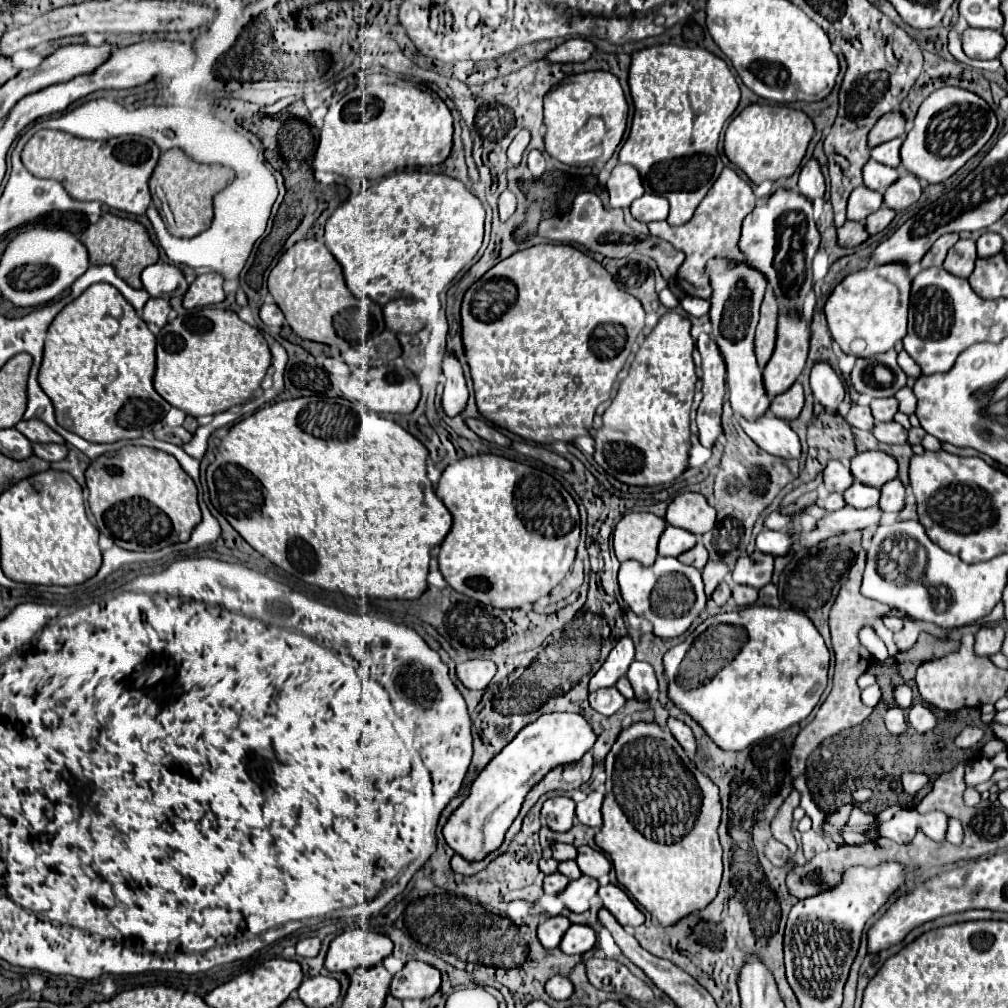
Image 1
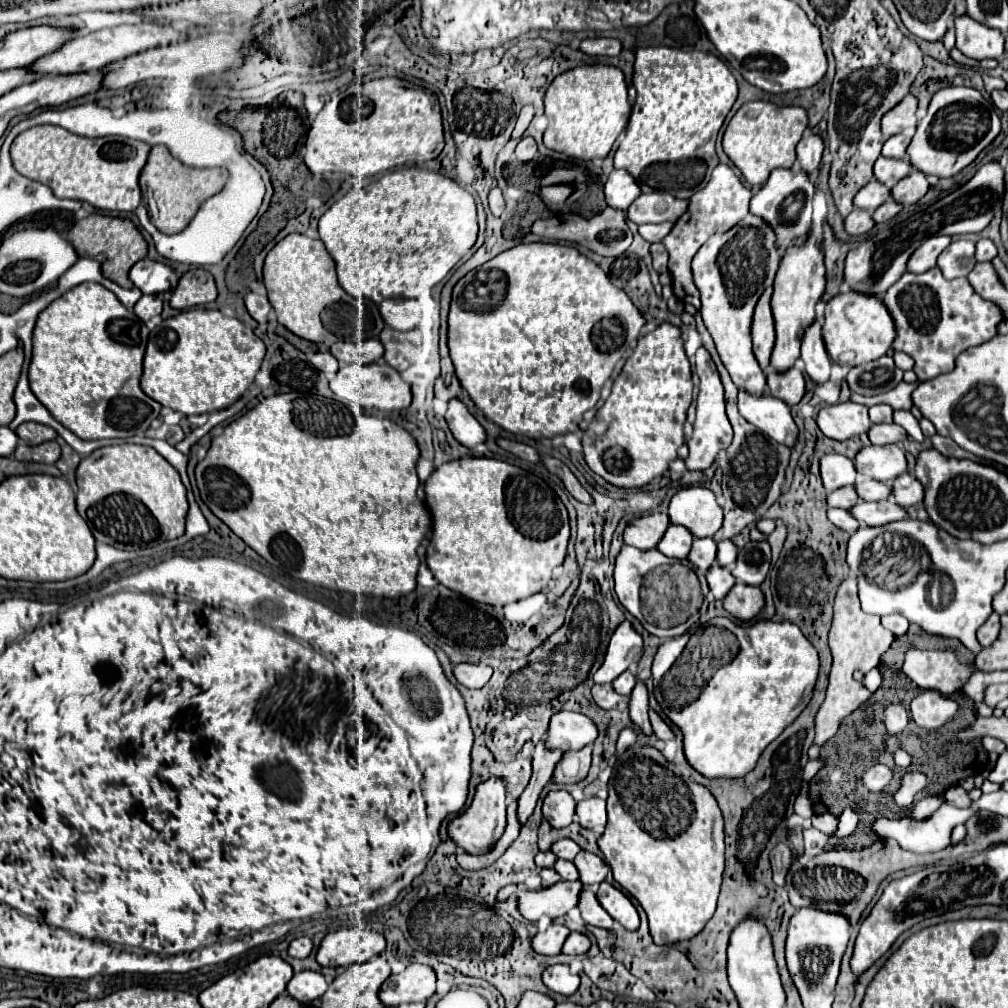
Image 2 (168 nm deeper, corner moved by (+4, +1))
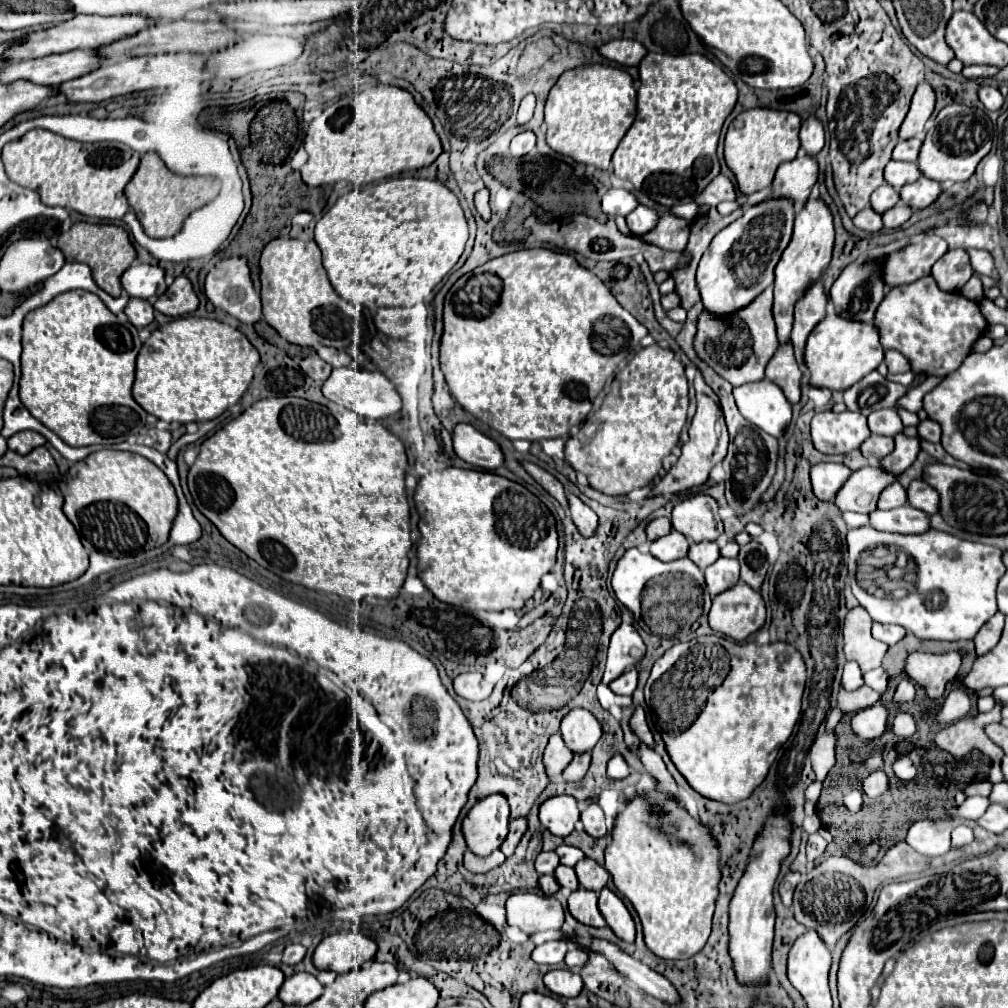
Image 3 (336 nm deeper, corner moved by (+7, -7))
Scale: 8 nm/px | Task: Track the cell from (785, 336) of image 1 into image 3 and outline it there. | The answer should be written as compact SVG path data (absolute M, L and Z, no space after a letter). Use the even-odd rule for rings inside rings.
M808 200L806 206L796 214L794 220L794 234L784 250L778 266L776 266L776 282L774 282L774 322L780 344L788 344L790 332L792 332L792 316L794 316L794 304L798 298L804 296L804 290L812 286L812 282L818 282L824 268L830 264L834 246L834 226L832 226L832 214L826 208L822 200Z

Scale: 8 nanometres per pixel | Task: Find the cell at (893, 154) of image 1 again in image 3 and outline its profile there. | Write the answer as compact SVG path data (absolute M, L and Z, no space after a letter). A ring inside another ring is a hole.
M918 136L910 138L910 140L902 140L894 146L892 150L892 160L900 160L900 162L916 162L918 150L920 150L922 140Z

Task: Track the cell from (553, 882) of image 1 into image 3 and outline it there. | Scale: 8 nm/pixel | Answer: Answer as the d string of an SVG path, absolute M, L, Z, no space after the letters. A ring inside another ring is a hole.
M540 876L538 882L540 882L540 888L542 888L542 892L546 896L552 896L552 894L556 894L560 890L560 886L558 886L558 882L556 882L554 876Z

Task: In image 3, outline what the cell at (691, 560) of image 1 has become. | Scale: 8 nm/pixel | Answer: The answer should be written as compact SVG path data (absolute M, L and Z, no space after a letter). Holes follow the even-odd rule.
M700 542L700 544L692 544L688 558L700 566L700 570L704 570L706 566L714 564L718 560L720 552L718 552L718 544L716 542Z

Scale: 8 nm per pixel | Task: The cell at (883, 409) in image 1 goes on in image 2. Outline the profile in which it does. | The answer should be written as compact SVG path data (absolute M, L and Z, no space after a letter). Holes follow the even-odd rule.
M875 404L869 408L869 416L871 416L873 424L893 422L893 408L889 404Z

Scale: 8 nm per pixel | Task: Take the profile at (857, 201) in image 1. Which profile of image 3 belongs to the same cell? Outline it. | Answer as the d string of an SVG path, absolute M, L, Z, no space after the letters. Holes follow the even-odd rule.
M882 184L876 192L872 192L872 196L870 196L870 206L872 206L872 210L876 210L878 214L882 214L882 212L886 212L888 208L892 208L898 200L900 200L898 192L896 192L890 184Z

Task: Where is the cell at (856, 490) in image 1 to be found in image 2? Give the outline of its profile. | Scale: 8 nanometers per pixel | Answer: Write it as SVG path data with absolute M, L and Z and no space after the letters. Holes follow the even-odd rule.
M859 474L855 486L859 486L859 494L863 494L863 500L887 500L893 496L891 484L877 482L873 478L863 478L863 474Z

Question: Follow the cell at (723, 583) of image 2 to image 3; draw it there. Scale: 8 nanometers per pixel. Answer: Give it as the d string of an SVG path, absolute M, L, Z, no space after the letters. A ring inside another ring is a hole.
M718 558L716 564L706 568L706 586L710 596L716 596L738 584L738 560Z

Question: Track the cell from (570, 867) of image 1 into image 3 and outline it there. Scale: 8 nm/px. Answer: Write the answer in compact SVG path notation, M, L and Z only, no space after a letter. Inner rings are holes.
M558 866L556 872L554 872L558 884L566 890L576 890L580 884L578 884L578 878L574 874L574 868L568 868L568 866Z

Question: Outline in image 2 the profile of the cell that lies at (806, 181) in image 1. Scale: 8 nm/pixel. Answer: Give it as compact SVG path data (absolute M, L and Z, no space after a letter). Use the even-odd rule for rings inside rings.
M819 134L805 136L805 138L797 144L797 162L799 162L801 168L807 170L807 172L811 172L815 166L819 166L821 154L823 154L823 140L821 140Z

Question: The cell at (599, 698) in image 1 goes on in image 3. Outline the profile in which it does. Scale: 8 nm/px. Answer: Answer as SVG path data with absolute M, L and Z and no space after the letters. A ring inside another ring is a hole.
M600 684L600 686L598 686L598 700L600 700L600 704L602 704L604 710L608 710L608 708L614 706L614 704L616 704L616 706L630 706L630 704L632 704L630 698L614 694L606 684Z

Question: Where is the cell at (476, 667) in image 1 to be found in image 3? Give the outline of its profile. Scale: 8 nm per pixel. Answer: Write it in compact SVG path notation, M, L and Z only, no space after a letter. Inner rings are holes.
M468 672L468 674L458 674L454 678L454 692L466 700L484 700L492 692L492 684L484 680L482 674L478 672Z

